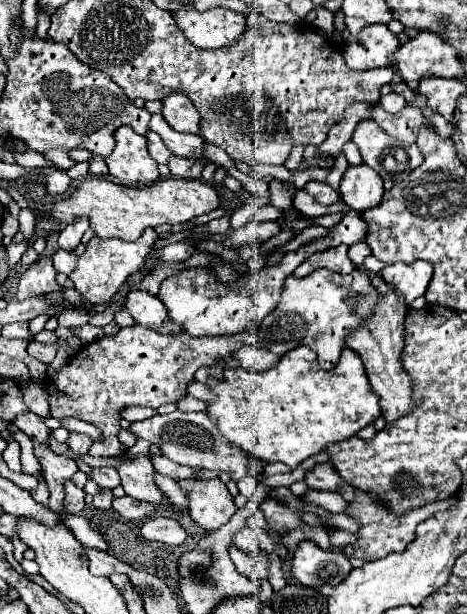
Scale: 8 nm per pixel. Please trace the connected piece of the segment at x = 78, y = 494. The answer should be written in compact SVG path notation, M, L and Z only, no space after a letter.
M73 481L65 483L65 511L71 515L77 515L81 511L81 507L85 507L85 493L83 489L79 489Z

